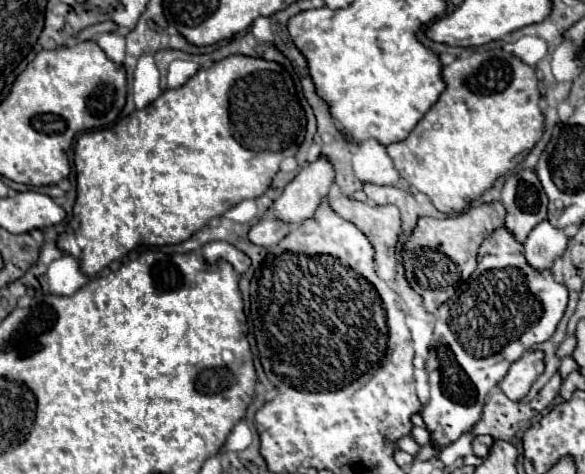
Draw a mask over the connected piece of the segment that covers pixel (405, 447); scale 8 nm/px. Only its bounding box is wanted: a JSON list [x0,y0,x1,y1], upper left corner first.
[396,436,420,456]

